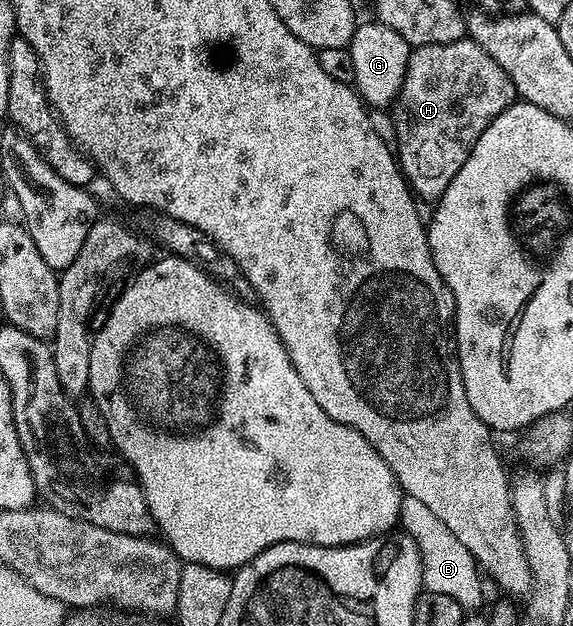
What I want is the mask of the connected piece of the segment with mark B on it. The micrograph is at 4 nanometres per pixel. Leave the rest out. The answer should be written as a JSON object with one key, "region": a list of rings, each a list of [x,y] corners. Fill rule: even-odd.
{"region":[[[404,494],[400,499],[399,525],[403,533],[409,534],[414,544],[418,544],[424,577],[423,589],[427,592],[438,592],[442,596],[450,596],[465,608],[479,607],[476,605],[480,602],[482,571],[477,566],[474,556],[466,548],[466,544],[462,544],[462,540],[458,540],[458,536],[454,536],[454,532],[450,532],[450,528],[446,528],[446,524],[442,524],[442,520],[438,520],[438,516],[430,512],[430,508],[426,508],[426,504],[414,500],[414,496],[409,494]]]}

